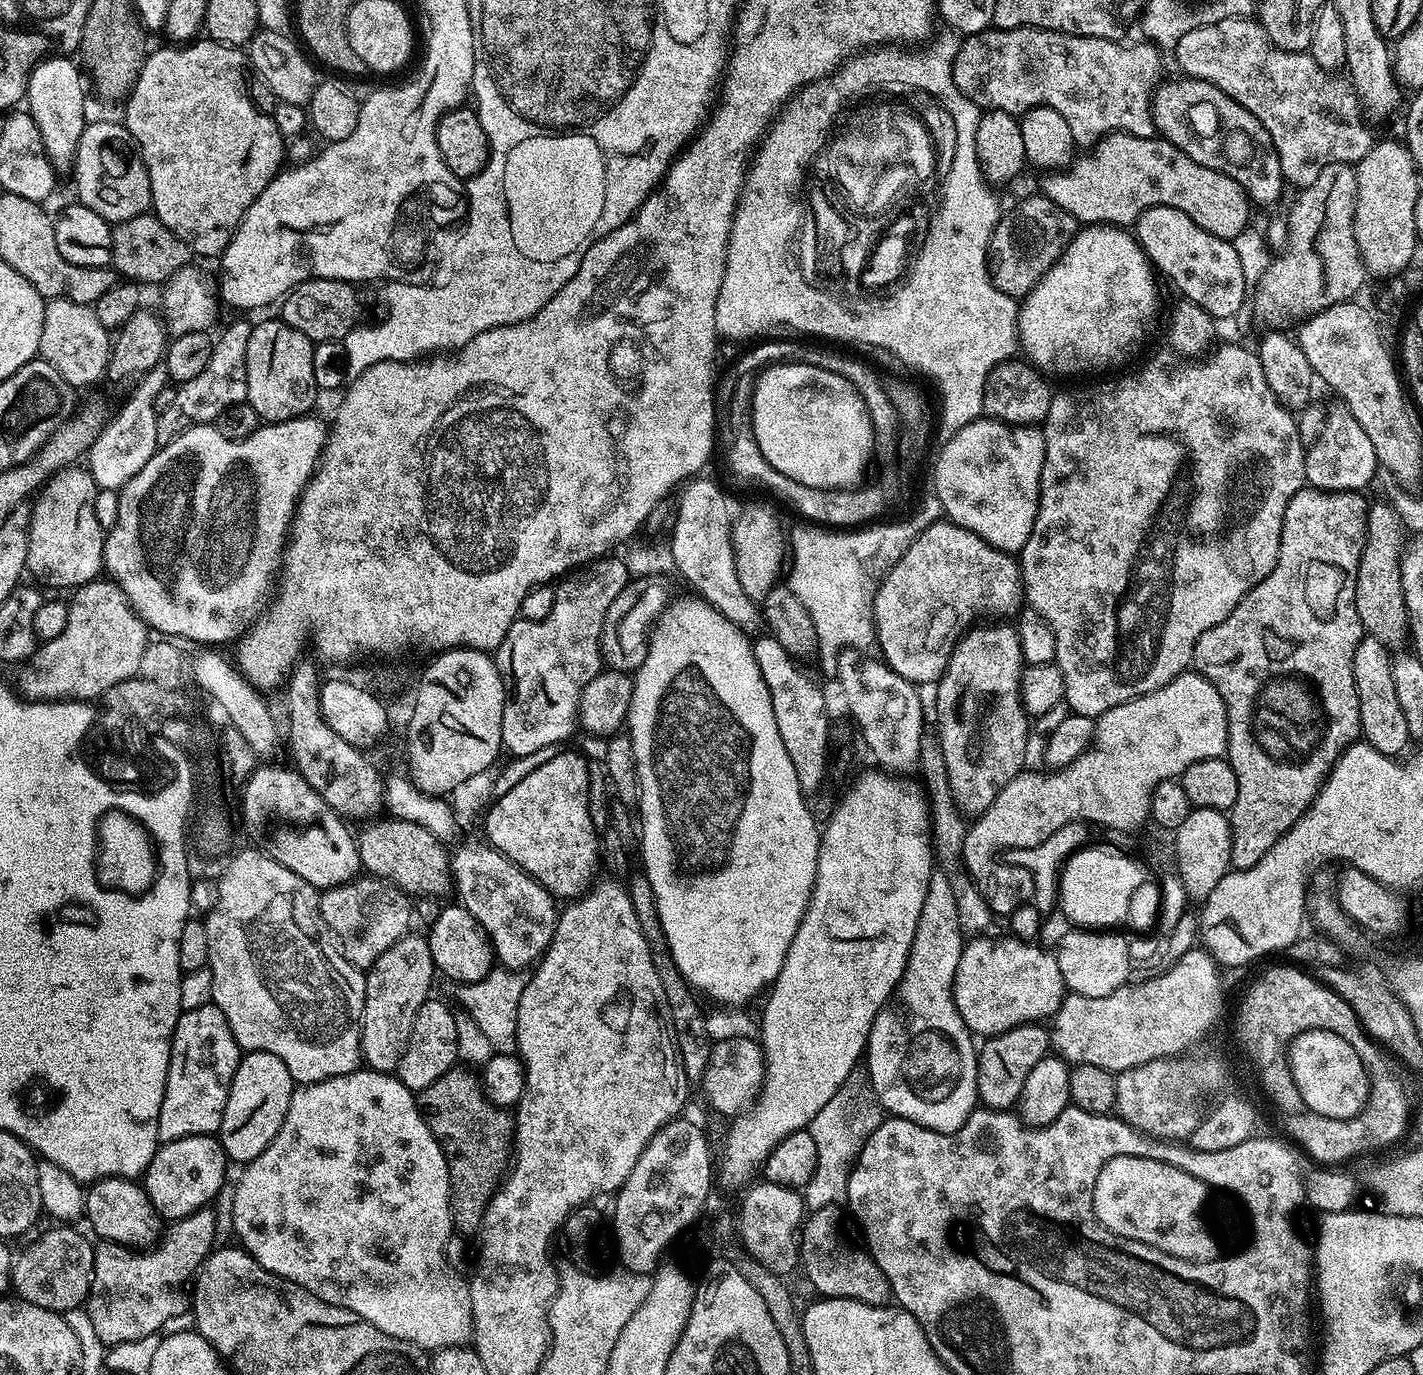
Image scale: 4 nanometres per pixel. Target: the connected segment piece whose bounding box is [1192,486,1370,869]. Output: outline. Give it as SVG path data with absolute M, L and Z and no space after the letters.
M1305 486L1299 488L1294 494L1294 498L1288 500L1288 505L1284 511L1284 521L1282 522L1282 538L1280 539L1280 553L1278 554L1278 562L1274 566L1274 570L1266 578L1262 578L1262 582L1258 582L1258 586L1254 586L1242 598L1242 602L1238 602L1238 606L1234 606L1234 610L1230 610L1230 614L1226 618L1222 618L1222 622L1218 622L1218 626L1210 626L1210 630L1206 630L1206 634L1202 634L1202 638L1198 638L1198 642L1194 646L1194 654L1192 655L1192 664L1195 671L1199 672L1210 681L1218 690L1218 694L1222 696L1222 702L1226 708L1228 715L1228 750L1226 759L1229 766L1234 770L1234 774L1238 778L1238 798L1234 802L1234 806L1230 810L1230 825L1232 828L1232 845L1230 846L1230 858L1232 859L1231 867L1249 868L1254 866L1254 862L1258 862L1268 851L1274 846L1274 842L1278 842L1278 838L1282 838L1282 834L1286 834L1294 826L1294 822L1299 820L1310 805L1312 799L1320 793L1320 787L1324 785L1328 779L1328 773L1332 771L1332 767L1344 752L1345 748L1351 744L1357 743L1361 739L1362 733L1360 730L1360 711L1358 710L1358 690L1354 686L1354 650L1358 646L1358 642L1366 635L1362 622L1358 618L1358 610L1356 609L1356 575L1358 574L1358 562L1362 554L1362 546L1364 545L1364 535L1366 534L1366 526L1368 525L1368 510L1370 507L1369 501L1364 501L1359 491L1354 492L1326 492L1323 488L1314 488Z

